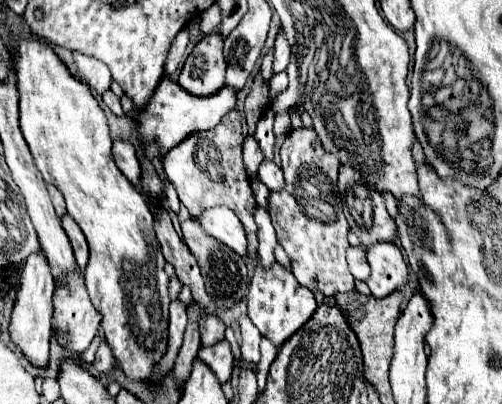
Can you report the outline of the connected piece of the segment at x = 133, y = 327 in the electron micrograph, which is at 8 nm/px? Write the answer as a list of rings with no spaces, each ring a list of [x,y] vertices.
[[[24,23],[24,29],[18,39],[18,57],[16,57],[16,77],[20,93],[20,129],[34,155],[36,167],[42,173],[46,183],[52,183],[66,201],[68,215],[80,225],[86,235],[90,261],[84,271],[84,280],[88,295],[96,309],[102,313],[102,329],[106,341],[110,343],[114,357],[118,359],[120,369],[132,381],[144,381],[152,367],[160,361],[166,351],[168,341],[168,275],[164,273],[164,257],[158,249],[154,237],[152,211],[146,207],[146,201],[138,189],[124,177],[112,159],[112,139],[108,135],[106,115],[90,93],[90,87],[76,79],[54,49],[30,31]]]

